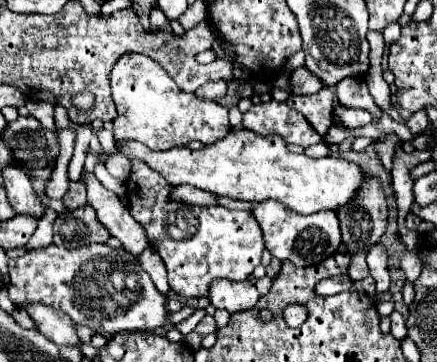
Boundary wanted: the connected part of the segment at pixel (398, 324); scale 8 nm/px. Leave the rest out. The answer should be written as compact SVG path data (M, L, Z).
M393 312L391 314L391 334L397 338L397 340L403 340L407 338L407 328L405 328L405 320L399 312Z

